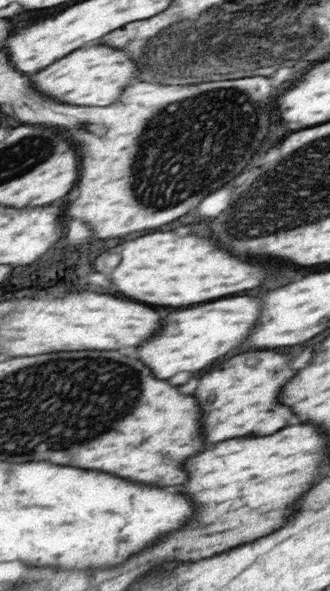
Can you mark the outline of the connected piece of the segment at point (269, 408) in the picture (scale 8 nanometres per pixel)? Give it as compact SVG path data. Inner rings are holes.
M266 350L248 352L232 360L224 362L216 372L210 370L200 380L196 396L206 408L206 438L210 442L224 442L244 436L270 436L284 428L292 412L276 404L276 394L294 376L294 370L288 368L288 358ZM226 398L230 398L230 402L226 402Z

